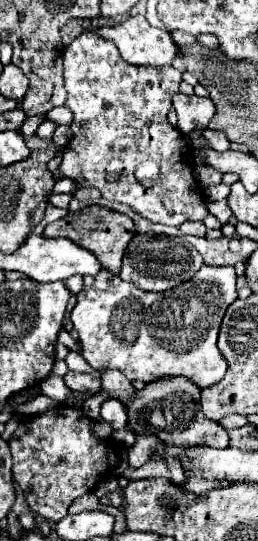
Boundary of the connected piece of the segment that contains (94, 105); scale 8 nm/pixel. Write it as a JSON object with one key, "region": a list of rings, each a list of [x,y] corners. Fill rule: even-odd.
{"region":[[[96,32],[80,34],[64,50],[64,86],[68,90],[64,106],[74,114],[76,134],[64,150],[62,176],[76,180],[78,186],[98,188],[106,200],[124,202],[156,224],[180,226],[188,220],[204,220],[208,208],[192,178],[192,150],[168,122],[172,96],[178,94],[180,82],[180,70],[172,66],[132,66],[120,56],[114,42]],[[72,96],[80,96],[80,100],[72,102]]]}

